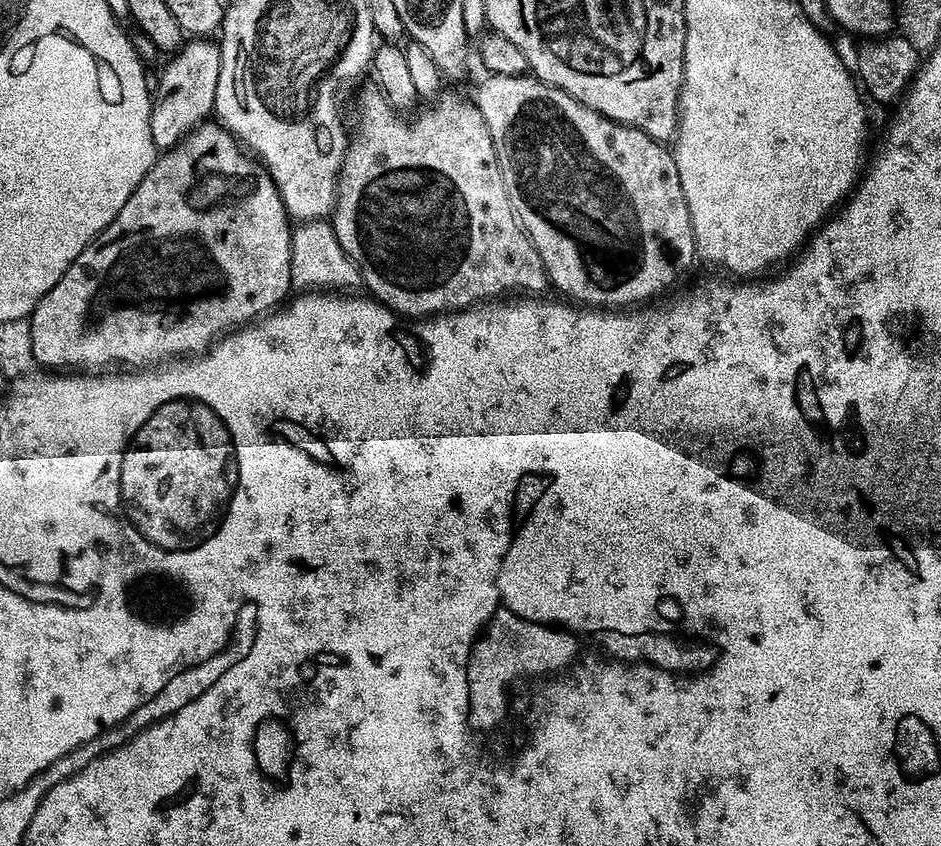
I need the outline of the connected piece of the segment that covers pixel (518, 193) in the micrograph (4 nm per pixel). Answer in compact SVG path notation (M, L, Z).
M526 74L523 76L493 76L483 77L480 89L474 95L476 109L482 114L486 126L490 130L490 138L494 142L496 161L502 170L502 178L506 182L506 194L510 194L512 208L516 212L520 225L532 240L532 245L538 250L538 254L544 263L544 269L548 271L551 287L565 292L569 301L580 306L587 306L592 310L628 310L633 306L644 306L655 296L663 294L667 288L672 288L688 272L692 260L697 259L696 239L692 236L692 223L690 222L690 210L686 206L686 194L682 194L682 182L678 178L678 166L676 157L668 152L661 141L650 138L637 128L628 128L624 124L616 124L605 118L600 112L580 104L570 94L566 94L561 88L552 88L537 80L535 76Z

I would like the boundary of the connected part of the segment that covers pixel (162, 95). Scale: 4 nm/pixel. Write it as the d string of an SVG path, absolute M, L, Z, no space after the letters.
M192 38L159 73L159 95L150 118L150 134L157 149L172 150L213 115L220 73L220 45L208 38Z

